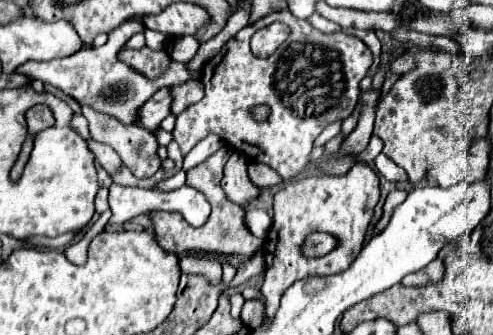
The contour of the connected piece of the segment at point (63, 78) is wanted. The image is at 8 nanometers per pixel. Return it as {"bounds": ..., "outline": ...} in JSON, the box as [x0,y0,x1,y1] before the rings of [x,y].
{"bounds":[16,20,198,124],"outline":[[[128,20],[122,26],[118,26],[116,30],[112,30],[108,34],[108,42],[100,48],[82,48],[68,58],[50,60],[50,62],[30,60],[30,62],[24,62],[22,66],[18,66],[16,72],[22,76],[28,76],[28,78],[34,78],[34,80],[42,80],[44,84],[50,84],[54,88],[60,88],[66,94],[74,96],[80,104],[92,104],[94,110],[112,114],[112,116],[120,118],[124,124],[132,124],[136,120],[138,106],[144,104],[156,90],[160,90],[164,86],[174,86],[176,82],[186,82],[188,78],[198,78],[198,72],[194,72],[194,74],[188,72],[184,68],[184,64],[180,64],[180,62],[172,62],[170,68],[156,82],[148,82],[148,78],[144,78],[142,74],[136,74],[136,70],[132,70],[130,66],[120,62],[116,56],[118,50],[124,48],[128,38],[136,32],[144,32],[144,24],[138,20]]]}

